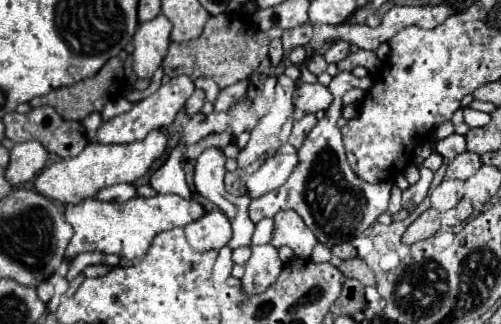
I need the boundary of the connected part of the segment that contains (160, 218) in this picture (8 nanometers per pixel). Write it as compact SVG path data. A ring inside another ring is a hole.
M154 194L150 198L134 196L126 202L98 202L96 198L84 198L82 202L68 204L68 222L74 228L74 236L66 254L76 256L86 250L100 250L106 254L118 254L128 260L142 258L150 246L150 240L168 228L186 226L198 220L206 210L194 198L182 198L172 194Z

